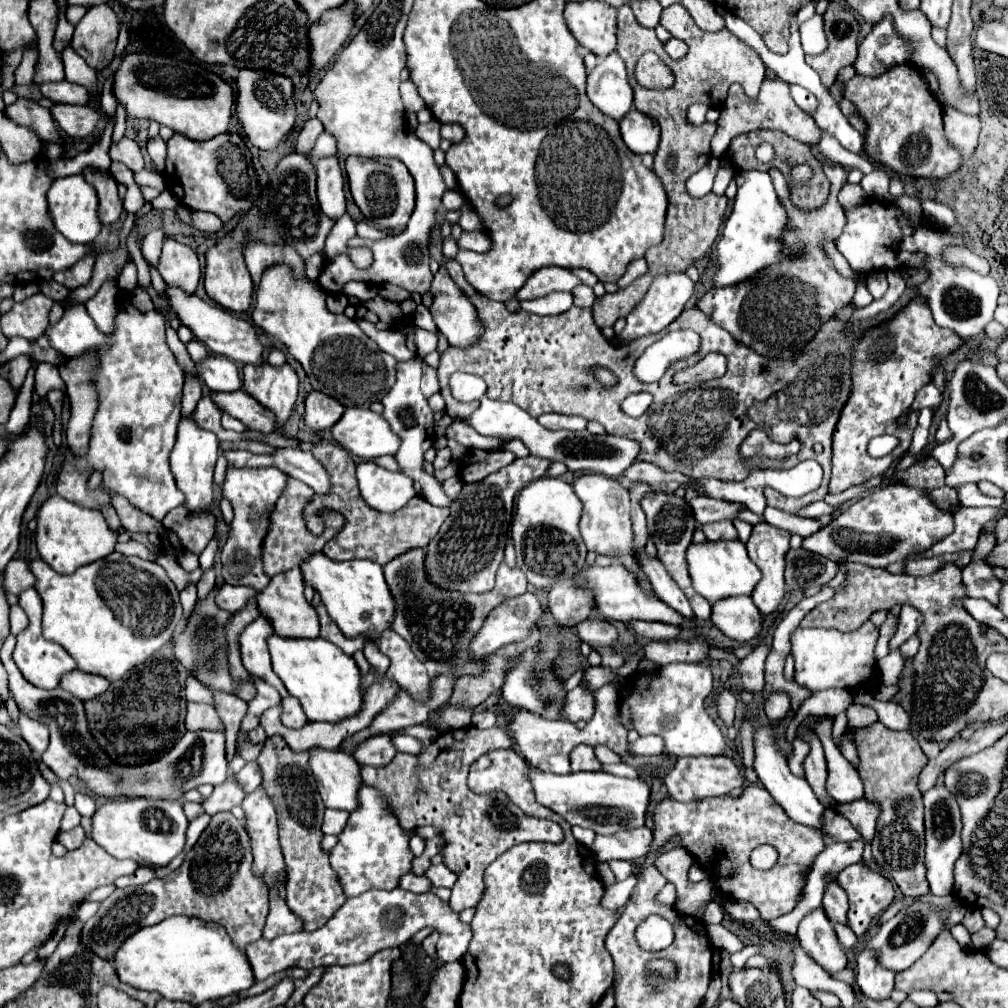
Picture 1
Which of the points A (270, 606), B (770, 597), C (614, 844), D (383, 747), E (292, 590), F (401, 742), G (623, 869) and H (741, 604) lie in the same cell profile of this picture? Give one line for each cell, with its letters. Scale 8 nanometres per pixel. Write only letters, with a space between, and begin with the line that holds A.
A E
B
C
D
F
G
H

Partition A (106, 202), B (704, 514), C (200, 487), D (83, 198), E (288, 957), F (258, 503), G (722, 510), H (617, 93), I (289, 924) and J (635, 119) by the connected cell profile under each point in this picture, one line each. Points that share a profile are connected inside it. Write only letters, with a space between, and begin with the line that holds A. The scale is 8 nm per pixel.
A
B G
C
D
E
F
H
I
J

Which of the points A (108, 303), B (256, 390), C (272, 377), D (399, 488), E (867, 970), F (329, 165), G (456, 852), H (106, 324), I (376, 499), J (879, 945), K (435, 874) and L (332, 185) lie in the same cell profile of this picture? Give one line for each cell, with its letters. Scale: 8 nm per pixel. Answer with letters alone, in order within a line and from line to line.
A H
B C
D I
E
F L
G
J
K

